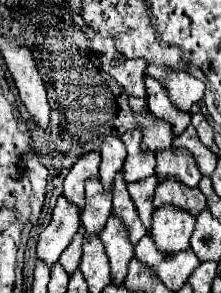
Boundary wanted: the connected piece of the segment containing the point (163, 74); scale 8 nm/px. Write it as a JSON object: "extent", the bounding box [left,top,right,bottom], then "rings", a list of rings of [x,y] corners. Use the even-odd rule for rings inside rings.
{"extent":[147,63,205,111],"rings":[[[151,63],[147,67],[147,75],[155,77],[169,93],[171,101],[175,103],[175,107],[179,107],[181,111],[189,111],[195,103],[199,103],[203,99],[203,91],[205,91],[205,85],[191,77],[187,71],[179,69],[169,69],[169,67],[163,67],[163,65],[157,65],[157,63]]]}

